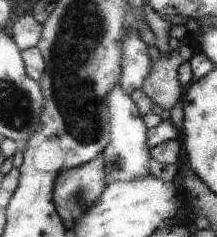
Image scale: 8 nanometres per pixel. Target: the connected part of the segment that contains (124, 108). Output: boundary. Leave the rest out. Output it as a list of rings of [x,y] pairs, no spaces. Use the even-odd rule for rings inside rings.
[[[115,86],[107,94],[108,116],[109,116],[109,137],[110,142],[102,151],[104,157],[104,168],[110,181],[122,182],[134,179],[143,179],[149,176],[148,161],[150,149],[147,145],[147,128],[140,115],[135,102],[128,96],[121,86]]]

